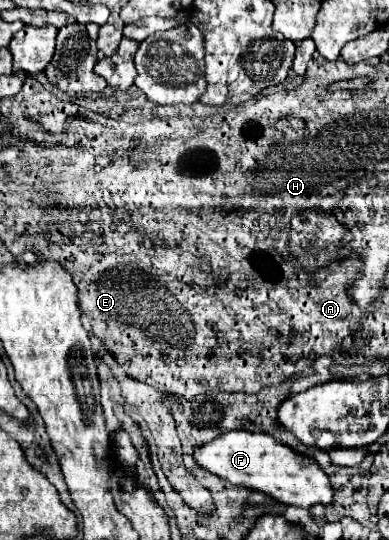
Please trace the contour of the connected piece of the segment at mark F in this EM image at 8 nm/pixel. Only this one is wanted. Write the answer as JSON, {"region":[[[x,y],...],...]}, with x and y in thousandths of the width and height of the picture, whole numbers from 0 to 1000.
{"region":[[[594,796],[553,811],[548,819],[501,830],[501,852],[542,878],[645,907],[666,907],[722,933],[799,941],[805,933],[851,933],[856,900],[830,867],[799,848],[743,826],[712,819],[692,804],[645,804],[635,796]]]}

